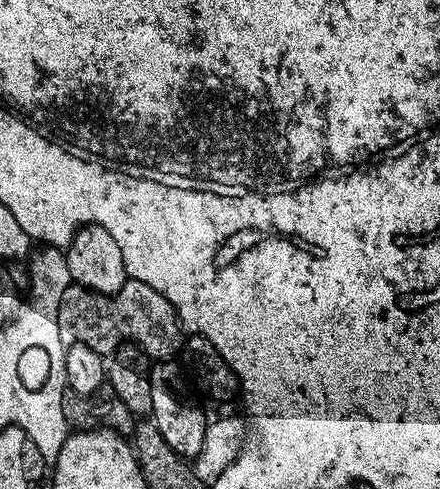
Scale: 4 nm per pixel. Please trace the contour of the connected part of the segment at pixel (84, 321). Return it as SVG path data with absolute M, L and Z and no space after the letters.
M126 278L124 285L114 295L98 295L85 288L71 285L63 293L59 301L59 337L66 345L80 345L90 347L92 351L112 353L128 341L137 344L150 360L172 360L180 352L183 346L183 328L177 319L177 310L151 285L147 285L138 279Z

